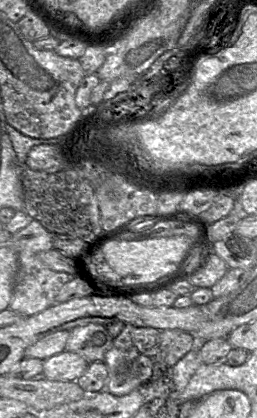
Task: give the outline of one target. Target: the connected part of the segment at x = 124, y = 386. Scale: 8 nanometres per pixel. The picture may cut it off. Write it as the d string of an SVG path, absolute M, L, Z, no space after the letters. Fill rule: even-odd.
M125 324L118 336L112 339L110 348L104 355L107 378L102 391L115 396L123 396L135 388L147 383L152 377L154 359L140 353L133 343L133 325Z

